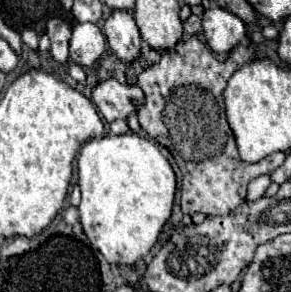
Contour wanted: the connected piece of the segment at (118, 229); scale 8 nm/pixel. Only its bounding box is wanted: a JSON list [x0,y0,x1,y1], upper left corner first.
[78,131,176,265]

